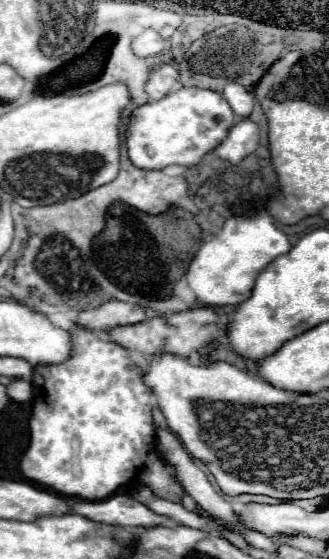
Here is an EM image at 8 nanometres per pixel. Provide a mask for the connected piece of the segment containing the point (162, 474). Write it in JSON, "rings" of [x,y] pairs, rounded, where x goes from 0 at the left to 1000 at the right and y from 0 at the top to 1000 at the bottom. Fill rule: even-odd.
{"rings":[[[222,585],[210,592],[216,599],[216,614],[222,614],[222,624],[216,624],[216,635],[204,639],[204,646],[191,649],[173,649],[173,653],[112,653],[106,664],[100,664],[100,678],[94,678],[94,689],[100,689],[100,746],[88,753],[88,767],[94,767],[94,792],[76,807],[76,814],[64,818],[64,843],[70,850],[149,875],[149,878],[167,878],[191,889],[246,889],[246,893],[264,893],[264,896],[307,896],[307,889],[331,889],[343,882],[356,882],[356,875],[368,875],[374,868],[422,868],[422,871],[447,871],[465,878],[471,889],[489,889],[489,893],[508,893],[508,896],[526,896],[526,900],[550,900],[550,893],[568,886],[562,882],[562,871],[550,868],[550,860],[538,857],[538,839],[526,832],[514,832],[477,807],[477,789],[471,789],[471,764],[465,764],[465,753],[459,753],[459,699],[435,689],[429,682],[429,660],[422,653],[410,653],[392,639],[392,631],[331,610],[331,606],[313,606],[307,599],[271,592],[271,589],[246,589],[246,585]]]}

